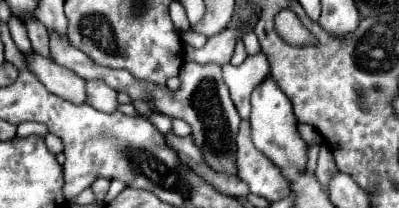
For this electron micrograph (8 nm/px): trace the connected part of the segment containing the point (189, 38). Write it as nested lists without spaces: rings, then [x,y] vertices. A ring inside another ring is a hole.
[[[190,29],[182,32],[181,38],[185,45],[193,45],[194,48],[203,47],[207,41],[207,38],[204,35],[194,33],[194,31],[190,31]]]

